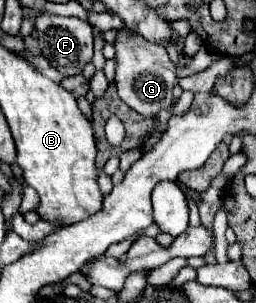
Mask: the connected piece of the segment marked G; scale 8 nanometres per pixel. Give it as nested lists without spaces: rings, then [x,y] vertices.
[[[120,29],[114,41],[116,47],[116,89],[118,97],[144,117],[156,117],[158,111],[170,109],[172,89],[178,85],[176,65],[170,61],[166,47],[146,41],[142,35]]]

